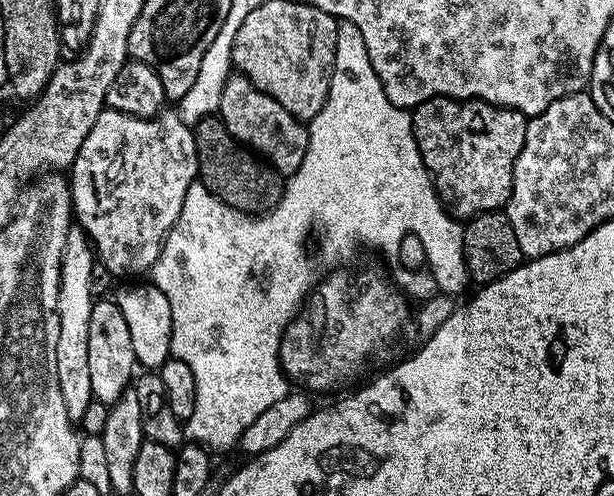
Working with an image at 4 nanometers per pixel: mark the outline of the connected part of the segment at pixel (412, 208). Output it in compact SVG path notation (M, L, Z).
M341 22L338 26L338 41L334 49L334 73L330 81L330 93L326 97L326 105L307 124L308 148L306 157L302 157L302 165L294 174L287 176L284 184L284 196L278 201L278 205L271 211L265 211L263 215L247 215L245 211L234 209L226 205L217 195L211 195L202 182L190 185L186 193L186 201L182 201L182 213L178 213L178 221L170 229L170 233L164 242L164 248L160 251L158 261L152 266L150 272L151 282L156 284L162 293L166 293L166 301L170 301L170 317L172 318L172 354L171 358L178 361L186 361L186 366L194 373L194 385L198 389L198 401L194 401L194 413L184 423L184 434L191 442L200 444L205 449L213 452L224 451L227 447L235 448L240 442L242 433L265 409L270 409L274 401L282 401L290 390L290 380L280 367L280 342L284 336L284 330L290 325L290 321L300 312L309 291L314 286L317 278L316 271L312 268L312 259L308 256L308 238L312 231L320 238L320 259L324 263L336 263L332 265L348 265L348 262L356 255L360 243L364 247L377 247L380 251L394 253L398 249L399 242L407 235L418 237L426 251L426 267L431 271L434 281L439 290L450 296L459 296L459 291L464 286L469 286L468 266L464 256L464 228L461 220L452 218L444 204L440 202L436 187L432 184L432 178L428 176L428 170L420 156L418 145L414 141L412 132L412 116L405 108L396 107L386 97L382 89L382 81L378 81L378 73L374 73L374 65L370 65L370 53L366 53L366 41L362 41L362 33L358 33L358 25Z

